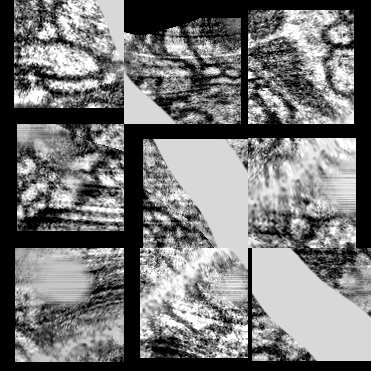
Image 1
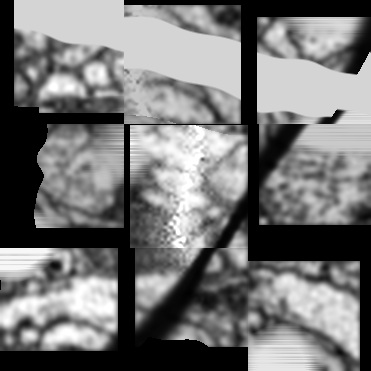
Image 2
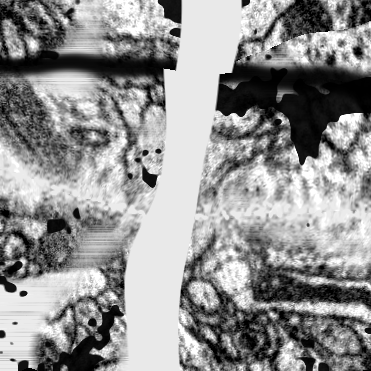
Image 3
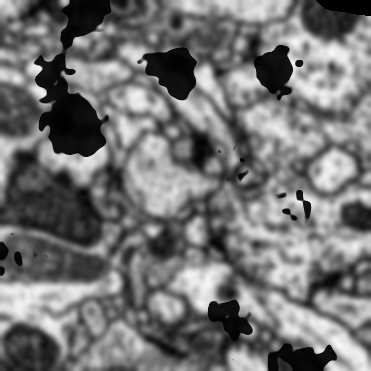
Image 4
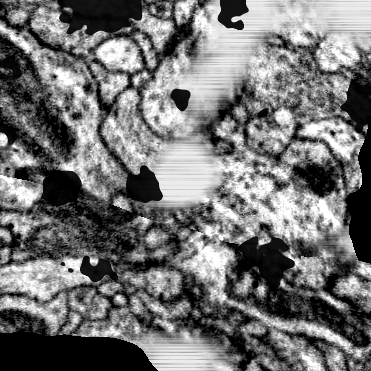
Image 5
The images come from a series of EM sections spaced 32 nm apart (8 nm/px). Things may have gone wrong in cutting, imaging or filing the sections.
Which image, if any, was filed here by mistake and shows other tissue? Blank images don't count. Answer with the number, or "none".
1

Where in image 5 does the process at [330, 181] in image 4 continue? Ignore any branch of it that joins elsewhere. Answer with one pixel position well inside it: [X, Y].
[272, 135]

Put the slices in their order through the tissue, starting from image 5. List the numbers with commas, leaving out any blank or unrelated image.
5, 3, 2, 4

